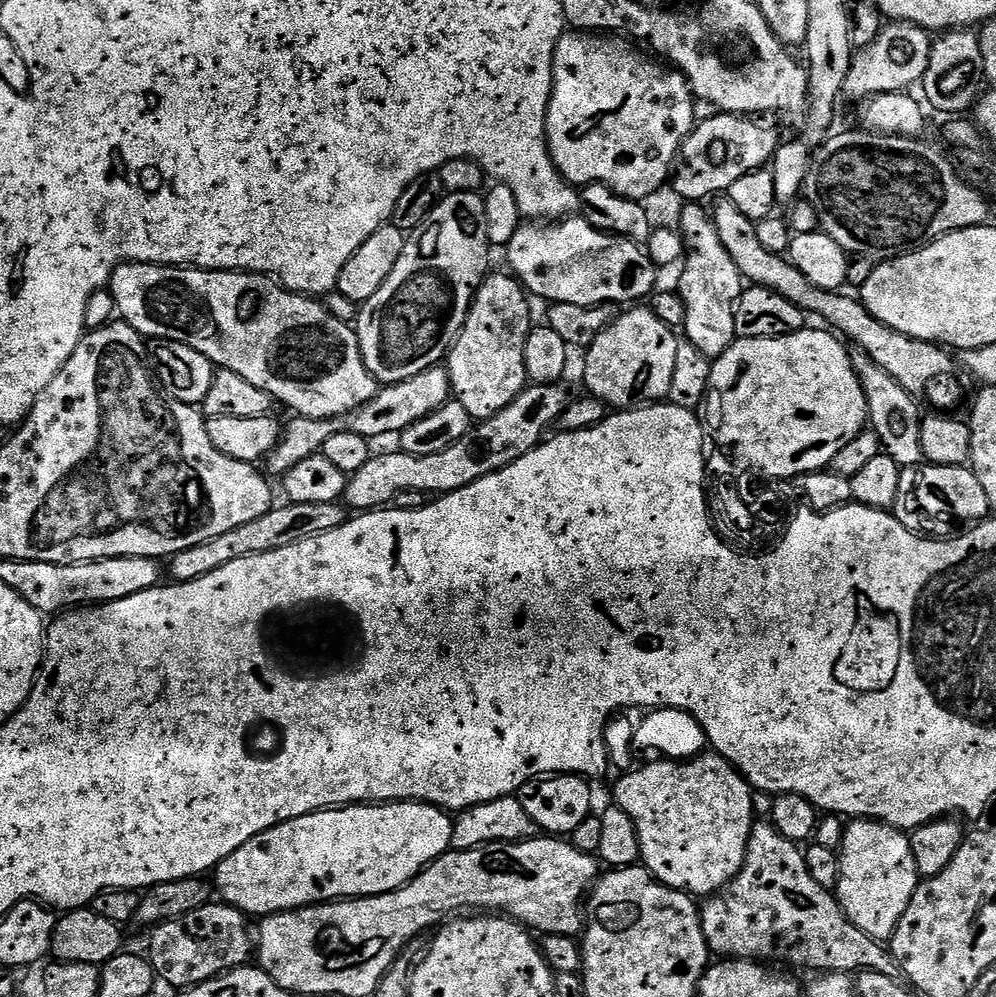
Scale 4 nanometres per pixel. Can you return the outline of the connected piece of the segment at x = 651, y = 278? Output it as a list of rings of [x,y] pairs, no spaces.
[[[565,218],[559,222],[521,223],[512,241],[506,245],[506,252],[508,264],[512,267],[509,268],[511,275],[515,276],[533,297],[541,296],[542,299],[548,300],[547,302],[591,308],[596,304],[632,306],[637,302],[647,301],[658,288],[658,268],[641,245],[621,236],[612,236],[609,232],[599,232],[583,218]]]

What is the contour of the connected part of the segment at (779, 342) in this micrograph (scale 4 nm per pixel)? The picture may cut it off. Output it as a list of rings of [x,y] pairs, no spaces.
[[[805,326],[801,332],[778,338],[746,338],[745,340],[737,338],[730,346],[730,350],[726,350],[726,354],[715,357],[711,361],[707,397],[702,405],[703,419],[710,422],[710,430],[716,432],[719,440],[724,440],[724,444],[732,444],[732,448],[736,448],[740,456],[748,456],[748,460],[756,460],[756,464],[764,464],[765,470],[772,472],[772,476],[793,476],[793,474],[801,476],[827,469],[832,463],[834,454],[838,454],[838,450],[844,449],[845,446],[850,446],[850,442],[854,442],[856,435],[865,431],[868,424],[868,400],[860,385],[860,377],[856,375],[852,365],[849,349],[844,349],[845,345],[831,331],[823,331],[819,332],[812,326]]]

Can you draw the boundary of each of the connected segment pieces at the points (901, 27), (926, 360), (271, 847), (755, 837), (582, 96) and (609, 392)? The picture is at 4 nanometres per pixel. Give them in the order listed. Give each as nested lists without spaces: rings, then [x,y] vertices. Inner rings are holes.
[[[888,22],[881,27],[878,38],[870,46],[859,49],[853,55],[850,74],[844,83],[843,95],[855,102],[863,102],[883,92],[905,91],[904,76],[922,78],[930,62],[933,37],[929,29],[911,22]]]
[[[720,198],[715,202],[716,209],[713,207],[710,215],[716,223],[718,238],[722,246],[726,246],[726,254],[734,258],[734,266],[738,266],[741,277],[749,285],[769,288],[772,292],[782,294],[782,298],[797,304],[805,313],[812,315],[813,312],[814,315],[821,316],[829,324],[825,324],[829,329],[835,330],[845,341],[853,340],[859,351],[874,358],[874,362],[878,362],[878,366],[882,366],[882,370],[886,370],[890,378],[898,381],[911,396],[919,398],[925,405],[933,404],[936,407],[933,409],[936,410],[952,410],[963,398],[965,377],[957,357],[955,360],[951,351],[928,340],[915,340],[912,336],[886,326],[869,314],[868,307],[857,297],[855,300],[852,296],[844,296],[843,291],[827,292],[814,286],[806,278],[806,274],[802,274],[802,270],[793,266],[791,260],[781,253],[766,250],[762,242],[758,242],[756,224],[750,218],[746,218],[746,214],[742,214],[742,210],[738,210],[738,206],[734,206],[732,200]]]
[[[369,802],[355,806],[337,806],[322,812],[311,812],[302,818],[294,818],[284,824],[274,826],[270,830],[260,832],[254,838],[250,838],[250,842],[238,846],[238,850],[234,850],[234,854],[230,854],[223,862],[216,865],[214,869],[214,877],[216,876],[214,888],[223,903],[234,906],[249,918],[263,918],[273,916],[279,912],[292,912],[296,908],[309,908],[311,904],[327,904],[333,900],[377,896],[383,892],[401,888],[404,884],[409,884],[419,872],[423,872],[429,864],[433,864],[439,856],[443,856],[445,852],[449,851],[452,848],[453,823],[453,817],[444,809],[436,808],[433,804],[419,802],[385,802],[383,804]]]
[[[760,822],[753,823],[750,842],[748,843],[748,853],[744,859],[742,870],[732,879],[732,883],[727,888],[703,901],[700,908],[700,921],[706,934],[709,953],[716,955],[717,952],[717,957],[720,958],[739,958],[741,960],[755,960],[757,962],[772,962],[768,960],[777,960],[780,964],[793,964],[796,968],[809,968],[810,971],[816,972],[812,974],[859,974],[862,972],[873,972],[874,974],[882,974],[886,978],[894,978],[895,980],[900,980],[902,976],[891,951],[881,941],[875,940],[872,936],[867,936],[862,930],[858,930],[858,926],[845,916],[844,909],[840,907],[840,902],[836,899],[835,895],[829,889],[818,886],[818,882],[814,882],[814,878],[810,878],[810,870],[806,870],[806,862],[804,861],[804,852],[801,845],[797,841],[787,840],[777,828],[773,828],[771,823],[768,822],[764,822],[764,824],[760,824]]]
[[[565,31],[554,50],[546,134],[554,166],[569,184],[606,184],[619,196],[642,201],[669,183],[680,148],[697,123],[698,104],[681,72],[657,62],[651,55],[643,56],[639,47],[631,46],[636,47],[616,34]]]
[[[629,307],[627,310],[621,311],[612,321],[612,325],[599,332],[594,338],[594,342],[588,345],[583,387],[612,410],[643,408],[649,404],[663,401],[671,390],[678,344],[677,333],[672,332],[670,326],[666,326],[666,322],[662,322],[662,318],[658,318],[658,314],[652,312],[651,307]]]

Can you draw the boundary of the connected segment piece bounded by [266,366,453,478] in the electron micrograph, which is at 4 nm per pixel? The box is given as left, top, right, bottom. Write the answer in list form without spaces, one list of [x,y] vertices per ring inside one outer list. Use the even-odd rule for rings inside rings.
[[[437,366],[422,370],[422,374],[414,374],[414,378],[406,378],[406,382],[381,387],[374,399],[345,416],[333,420],[296,416],[289,424],[283,425],[278,446],[266,457],[269,468],[267,471],[273,477],[276,475],[276,478],[283,478],[290,470],[294,470],[294,466],[298,466],[298,462],[323,453],[327,440],[339,432],[362,434],[370,442],[375,441],[375,436],[405,432],[407,428],[414,426],[414,422],[422,422],[422,418],[434,414],[434,410],[438,410],[451,399],[452,383],[447,367]]]

